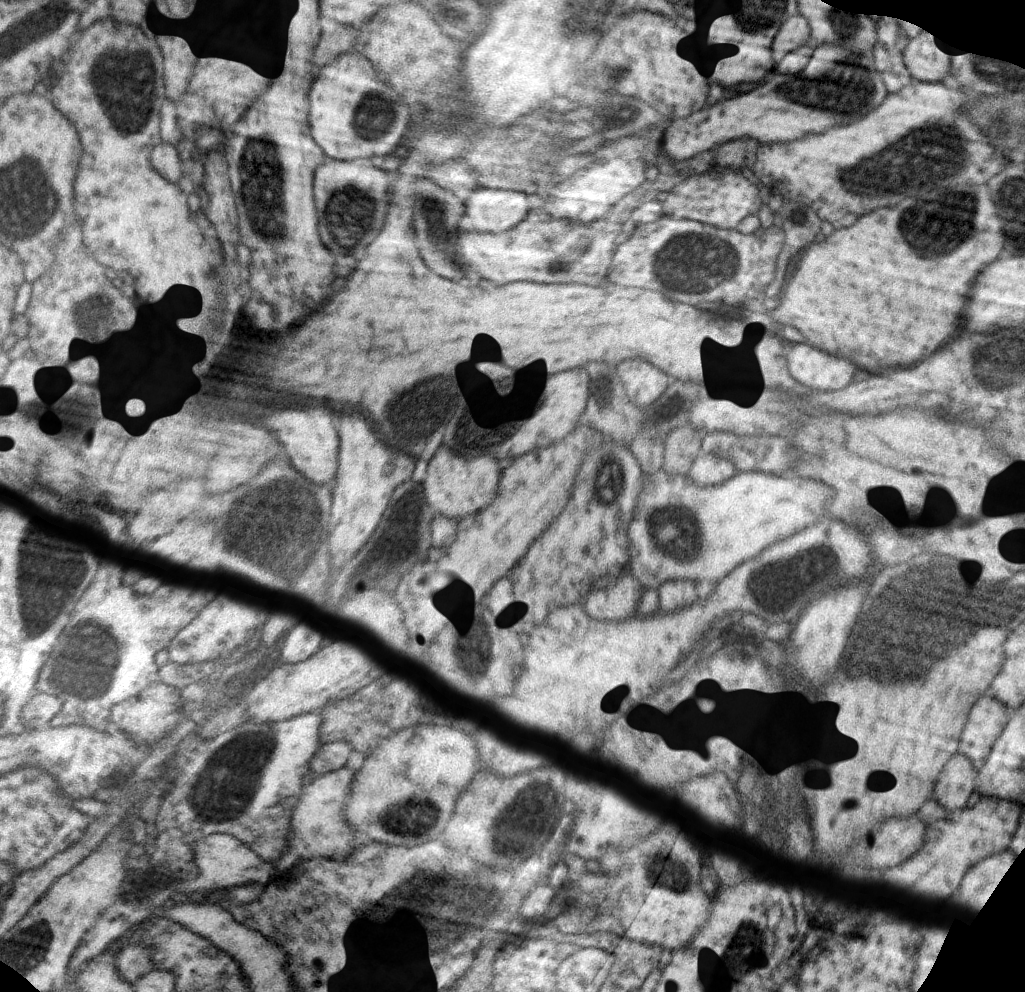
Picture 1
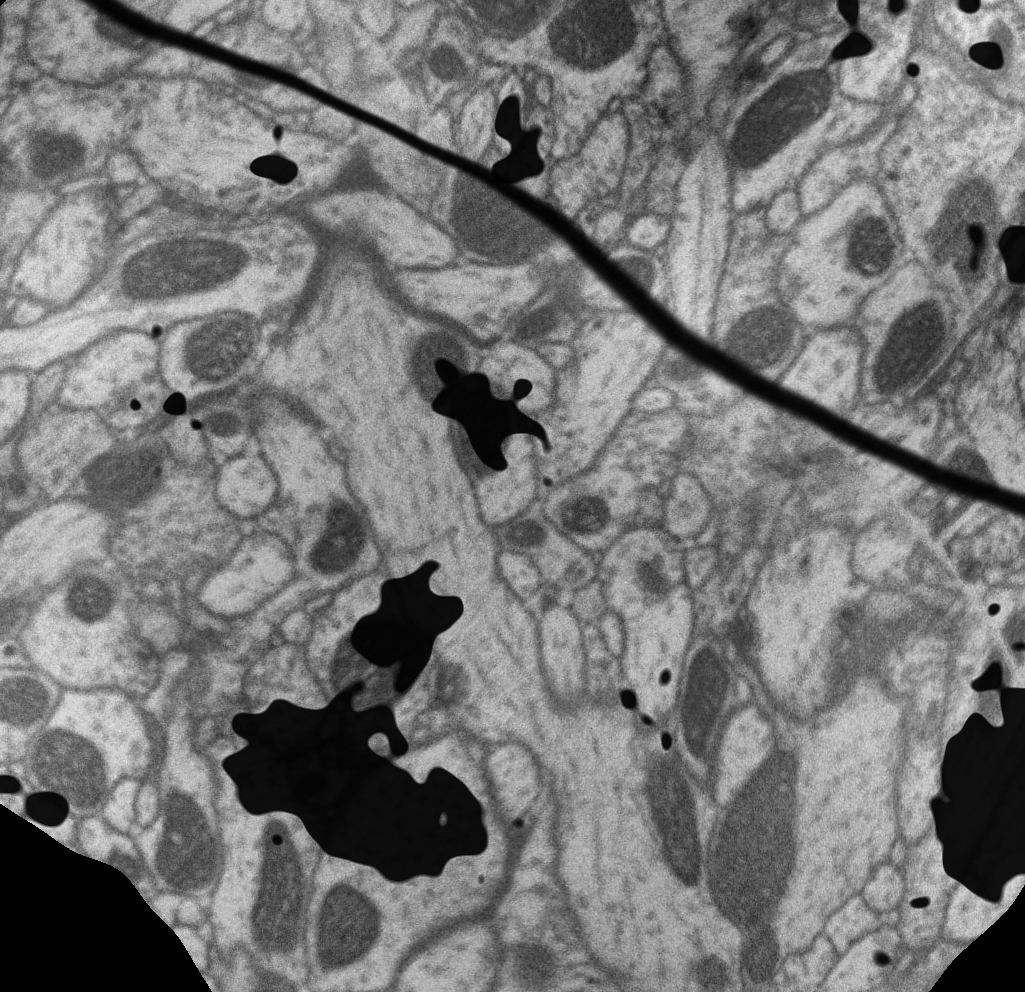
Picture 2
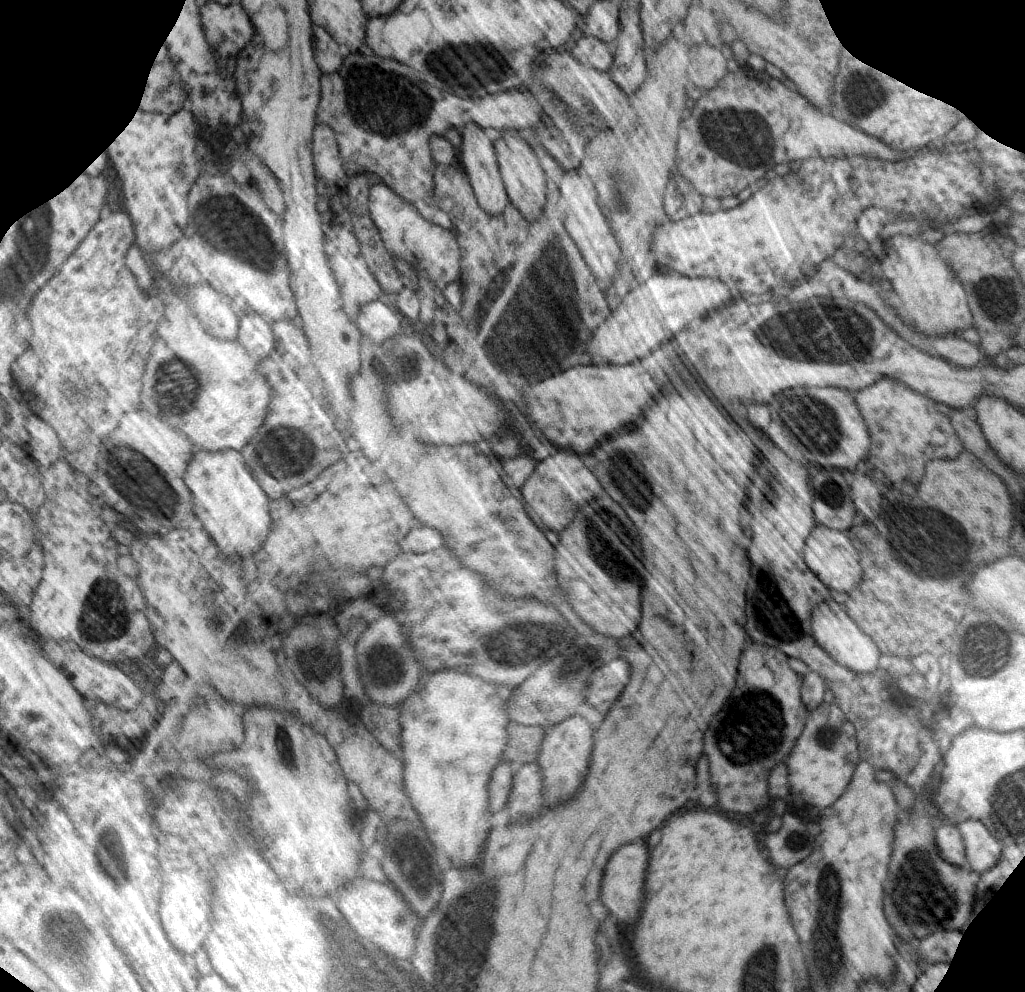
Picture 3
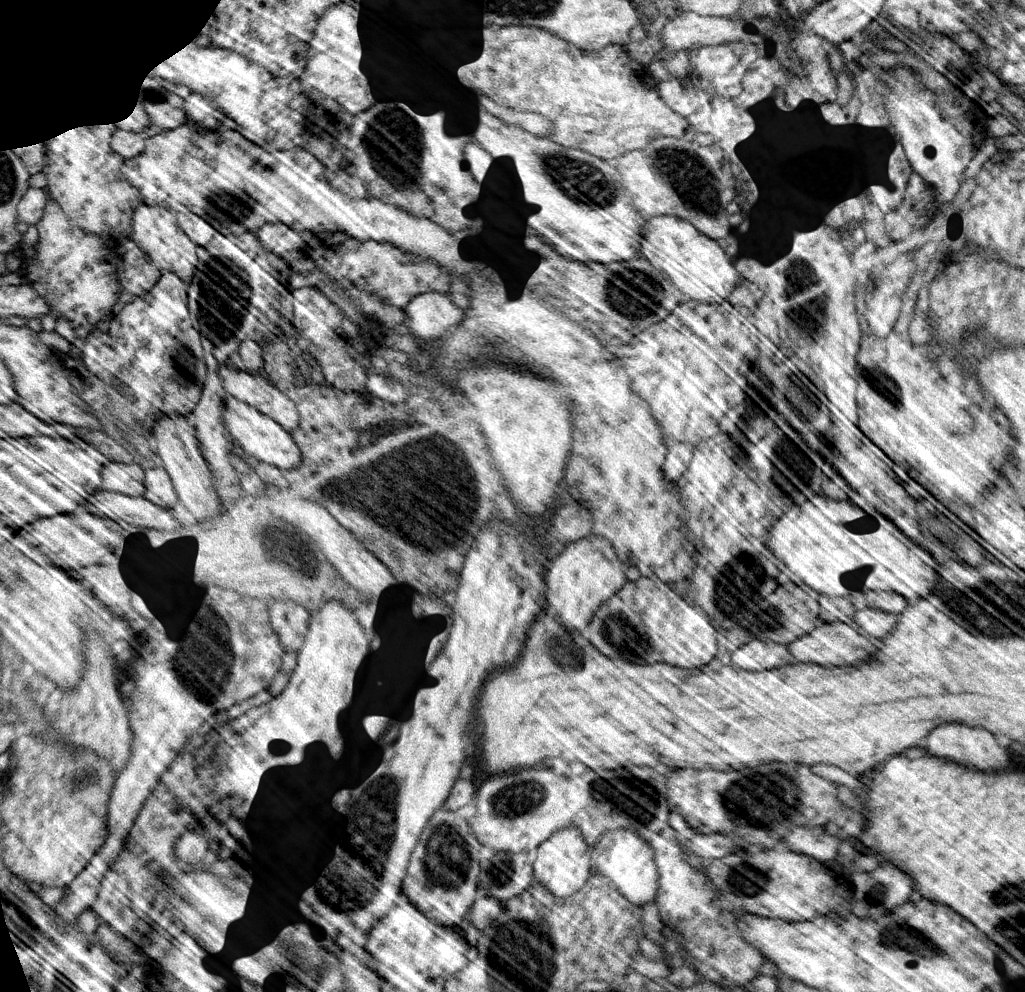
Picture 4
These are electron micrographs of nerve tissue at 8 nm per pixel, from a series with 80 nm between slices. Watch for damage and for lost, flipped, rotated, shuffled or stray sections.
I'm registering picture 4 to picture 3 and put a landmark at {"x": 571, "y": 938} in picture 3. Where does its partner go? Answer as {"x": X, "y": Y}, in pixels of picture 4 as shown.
{"x": 1022, "y": 708}

